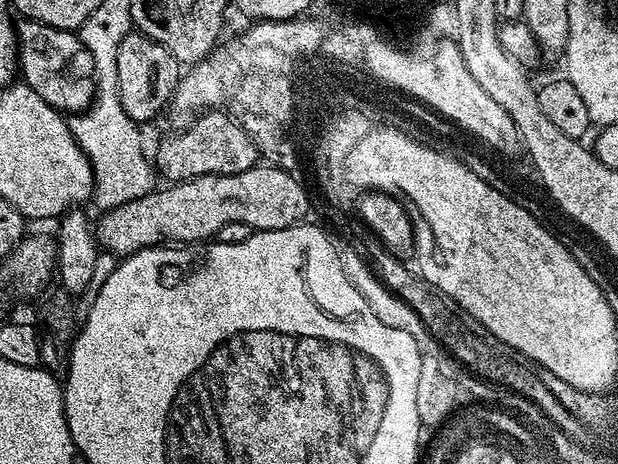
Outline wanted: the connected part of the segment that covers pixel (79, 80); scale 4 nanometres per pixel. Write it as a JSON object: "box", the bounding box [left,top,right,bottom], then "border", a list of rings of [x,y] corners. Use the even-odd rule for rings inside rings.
{"box":[16,18,96,114],"border":[[[24,18],[16,24],[16,43],[19,75],[38,98],[61,114],[79,114],[91,104],[96,94],[94,58],[75,31]]]}

